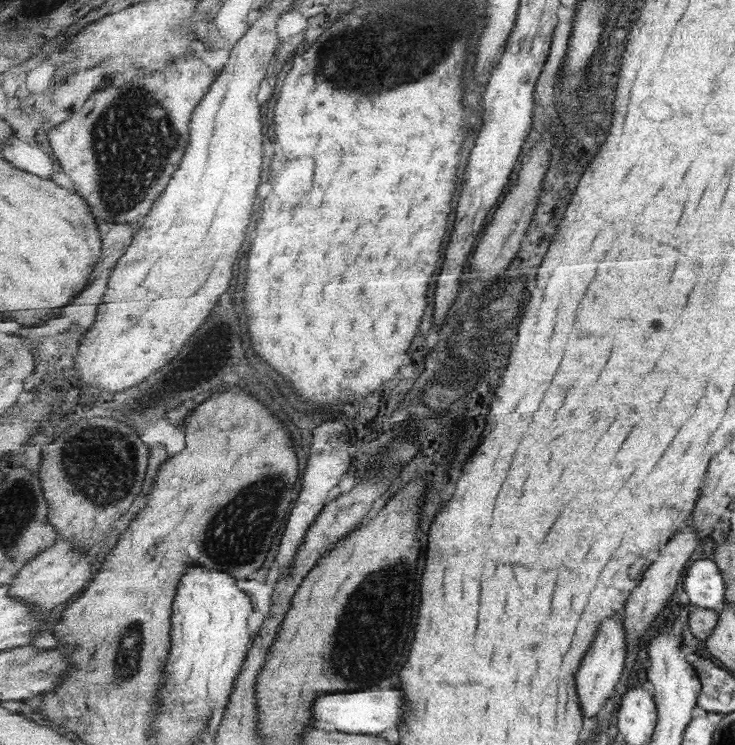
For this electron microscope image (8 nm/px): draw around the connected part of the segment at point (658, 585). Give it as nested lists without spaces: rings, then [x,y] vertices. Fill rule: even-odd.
[[[691,520],[685,525],[677,536],[669,542],[669,546],[665,546],[657,557],[657,560],[645,571],[645,576],[641,580],[641,586],[633,591],[633,596],[629,598],[624,611],[624,625],[627,634],[627,642],[639,642],[639,638],[643,638],[643,634],[655,624],[655,620],[661,616],[661,612],[665,610],[665,606],[669,604],[673,592],[677,590],[677,586],[681,584],[683,572],[691,560],[691,556],[695,554],[699,546],[699,538],[697,538],[697,531],[691,525]]]

